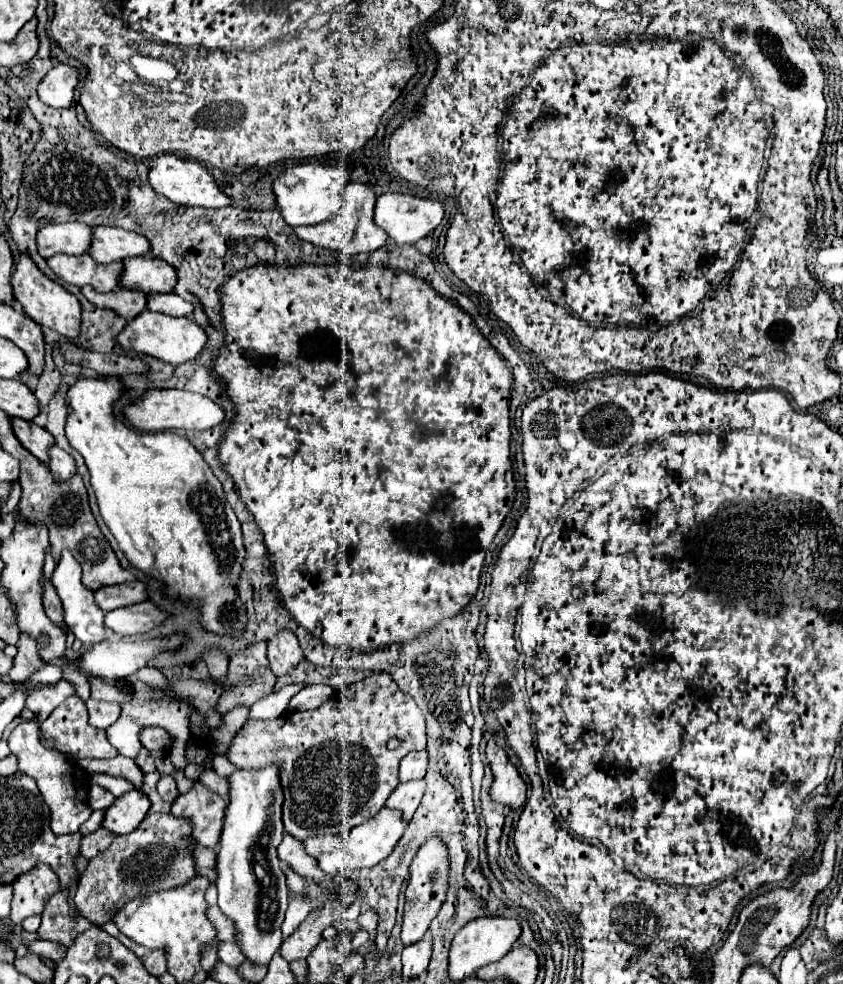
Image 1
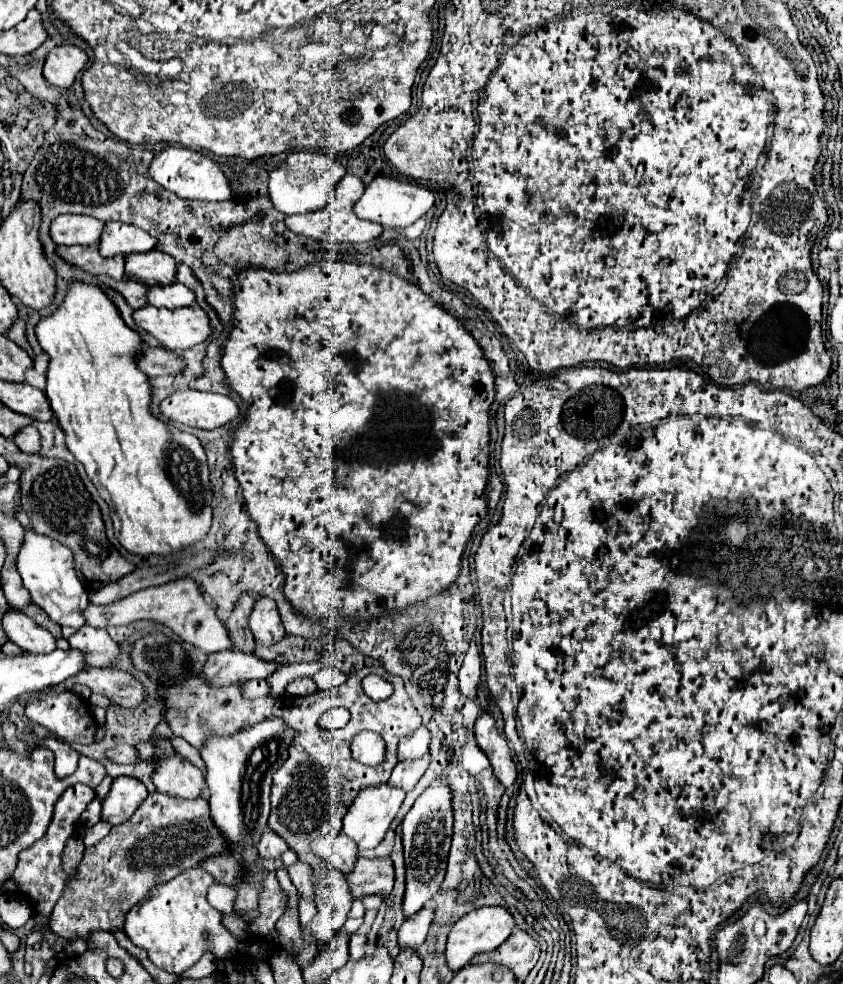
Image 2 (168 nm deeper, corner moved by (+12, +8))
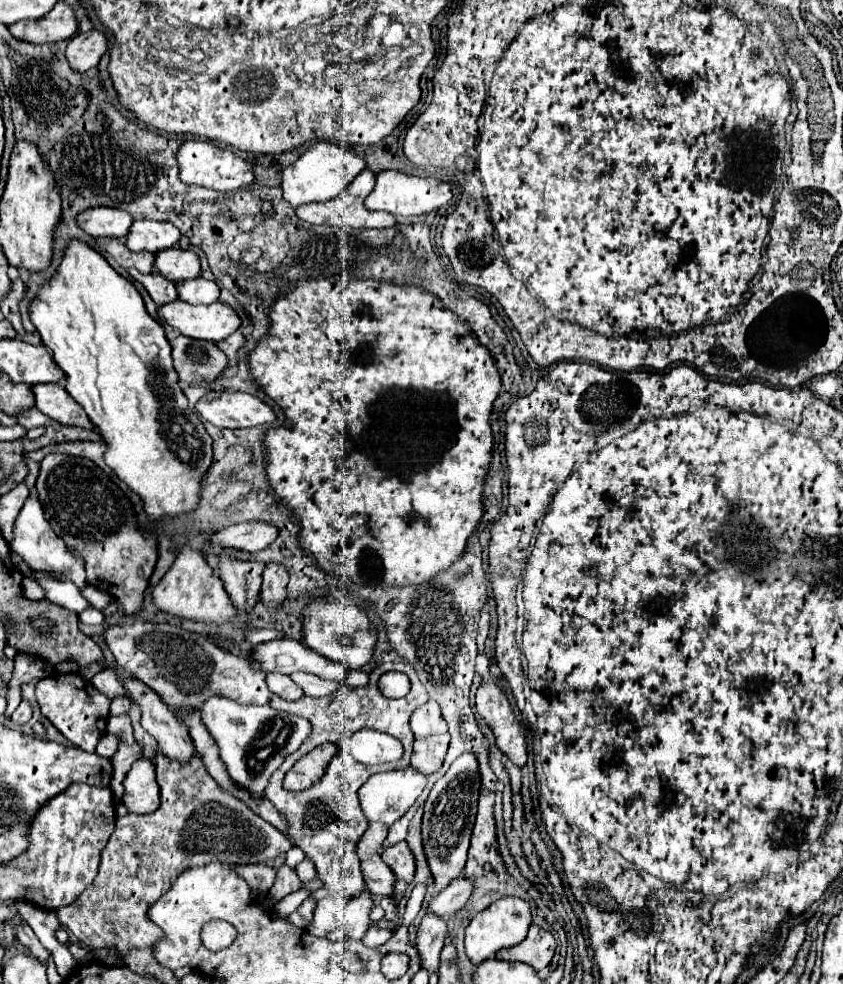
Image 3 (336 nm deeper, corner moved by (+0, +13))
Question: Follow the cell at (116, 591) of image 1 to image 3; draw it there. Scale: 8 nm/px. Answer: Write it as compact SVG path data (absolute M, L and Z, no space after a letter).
M237 523L213 537L213 545L219 549L235 547L249 553L257 553L269 547L277 539L277 527L273 523Z

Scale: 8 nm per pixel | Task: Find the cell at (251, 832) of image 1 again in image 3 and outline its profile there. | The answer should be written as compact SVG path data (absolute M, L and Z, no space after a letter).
M213 695L203 703L201 719L221 749L221 759L229 777L253 797L263 795L271 773L283 763L283 757L293 753L309 735L309 721L297 715L275 711L271 707L241 705L221 695Z

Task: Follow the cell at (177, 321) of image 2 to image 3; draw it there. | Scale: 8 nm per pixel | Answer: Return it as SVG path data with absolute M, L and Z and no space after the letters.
M177 299L159 309L159 319L187 337L213 343L227 339L241 325L241 317L233 307L221 301L213 305L189 305Z

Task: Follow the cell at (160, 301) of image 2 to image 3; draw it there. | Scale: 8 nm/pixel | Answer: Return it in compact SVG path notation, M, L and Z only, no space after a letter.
M197 277L191 281L179 281L177 291L179 291L179 299L191 305L209 305L219 299L217 283L207 281L203 277Z

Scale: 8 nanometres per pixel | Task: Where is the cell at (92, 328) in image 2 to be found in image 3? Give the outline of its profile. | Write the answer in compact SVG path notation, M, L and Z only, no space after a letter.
M71 239L57 273L47 279L39 287L37 297L31 299L29 317L43 345L65 371L65 389L87 411L105 439L105 463L143 499L147 515L159 519L163 515L179 515L195 509L199 503L201 479L211 465L211 437L199 415L187 407L187 397L173 369L171 345L163 327L147 313L135 285L121 277L101 253L79 239Z

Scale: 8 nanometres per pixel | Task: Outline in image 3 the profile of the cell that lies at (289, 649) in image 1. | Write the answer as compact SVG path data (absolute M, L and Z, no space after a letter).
M267 563L263 571L263 585L261 585L261 601L265 607L279 609L281 603L287 599L287 583L289 575L281 563Z

